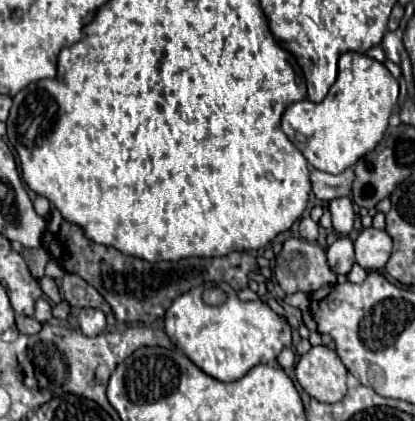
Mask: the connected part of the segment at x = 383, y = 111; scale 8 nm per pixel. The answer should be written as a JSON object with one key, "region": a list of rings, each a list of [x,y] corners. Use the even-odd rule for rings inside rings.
{"region":[[[345,52],[339,58],[339,74],[325,100],[319,104],[301,100],[287,106],[281,118],[281,130],[313,168],[339,174],[379,144],[397,96],[399,84],[381,62],[359,52]]]}

